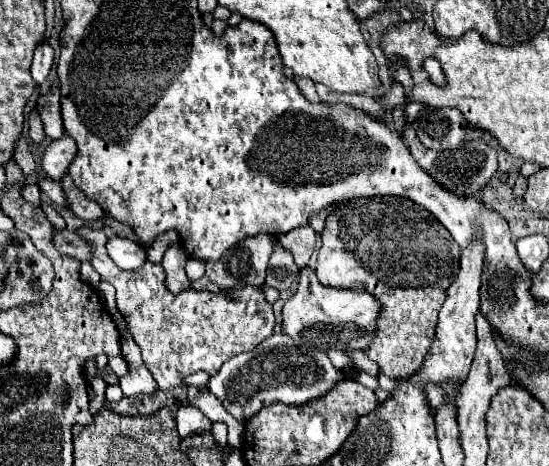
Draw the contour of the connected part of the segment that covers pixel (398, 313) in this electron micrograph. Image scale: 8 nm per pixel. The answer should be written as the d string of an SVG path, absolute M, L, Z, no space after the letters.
M371 197L355 199L333 211L321 233L323 245L317 257L317 279L321 285L337 289L359 289L371 293L379 301L379 319L373 339L367 347L367 357L379 365L379 373L389 379L407 377L419 369L431 337L435 335L435 321L447 297L447 289L459 273L461 247L451 233L421 205L403 197Z

